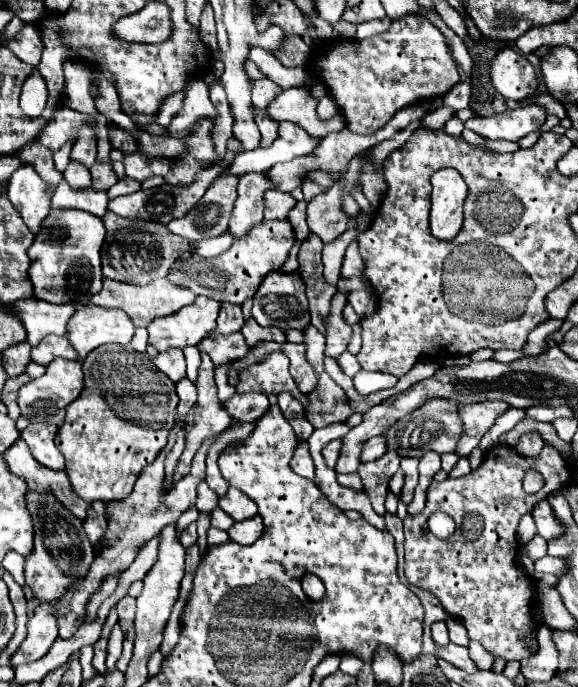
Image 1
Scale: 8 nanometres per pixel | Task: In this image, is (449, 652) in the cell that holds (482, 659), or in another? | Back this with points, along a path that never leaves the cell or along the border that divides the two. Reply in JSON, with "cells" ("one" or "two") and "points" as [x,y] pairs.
{"cells":"two","points":[[468,647],[469,655],[471,656],[471,659],[474,661],[474,664],[476,664],[476,666],[479,668],[479,670]]}

